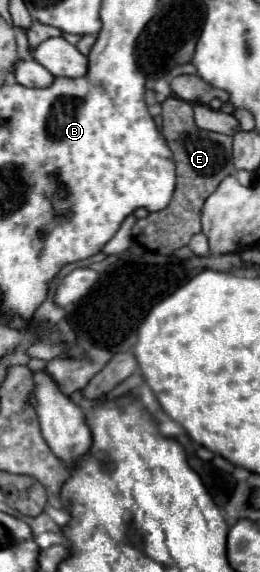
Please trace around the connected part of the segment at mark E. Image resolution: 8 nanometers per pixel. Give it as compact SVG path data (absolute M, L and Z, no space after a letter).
M170 96L168 100L162 102L162 118L164 118L162 134L176 160L176 174L178 174L176 192L168 208L138 220L132 226L132 236L146 250L170 256L178 248L186 246L194 234L200 232L200 212L204 200L214 192L214 188L218 188L218 184L226 176L232 174L234 166L232 166L232 136L200 130L194 124L190 102Z

